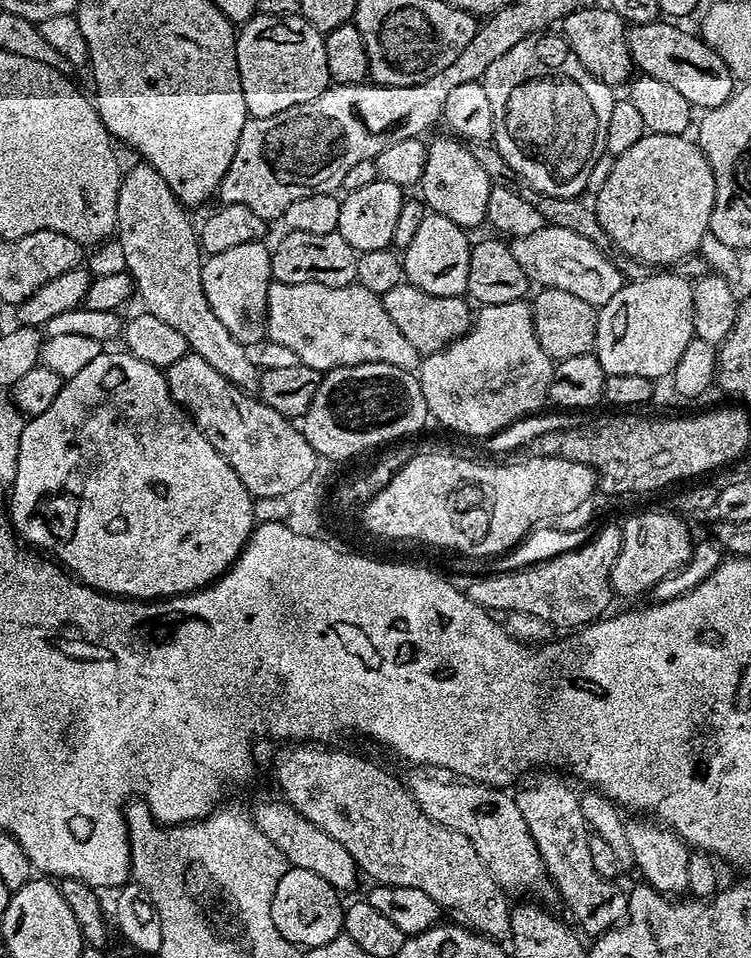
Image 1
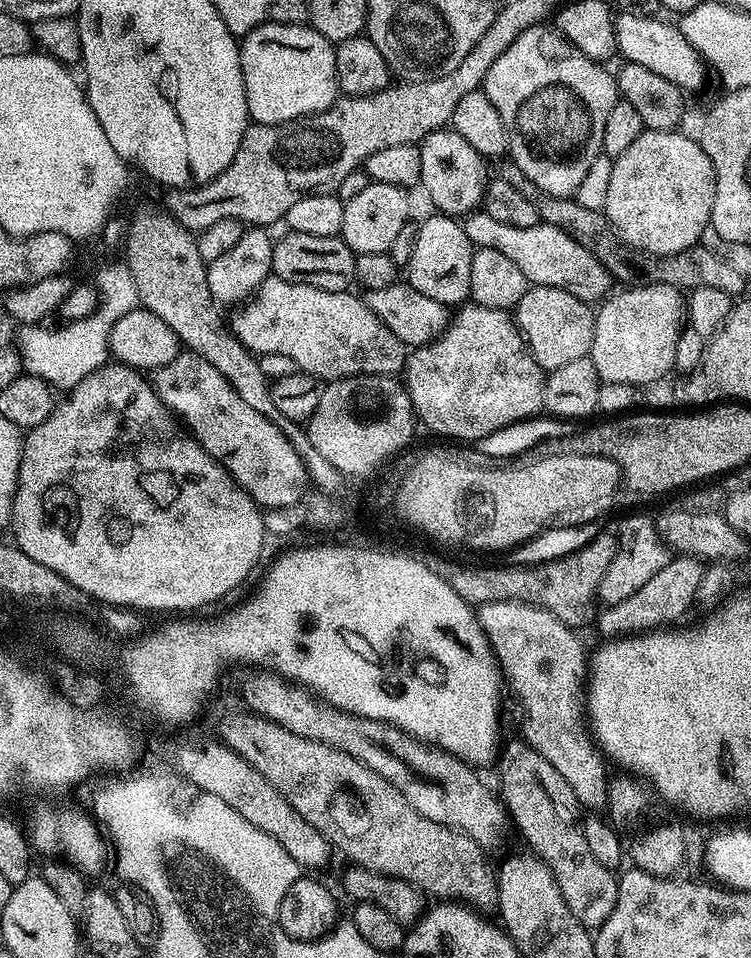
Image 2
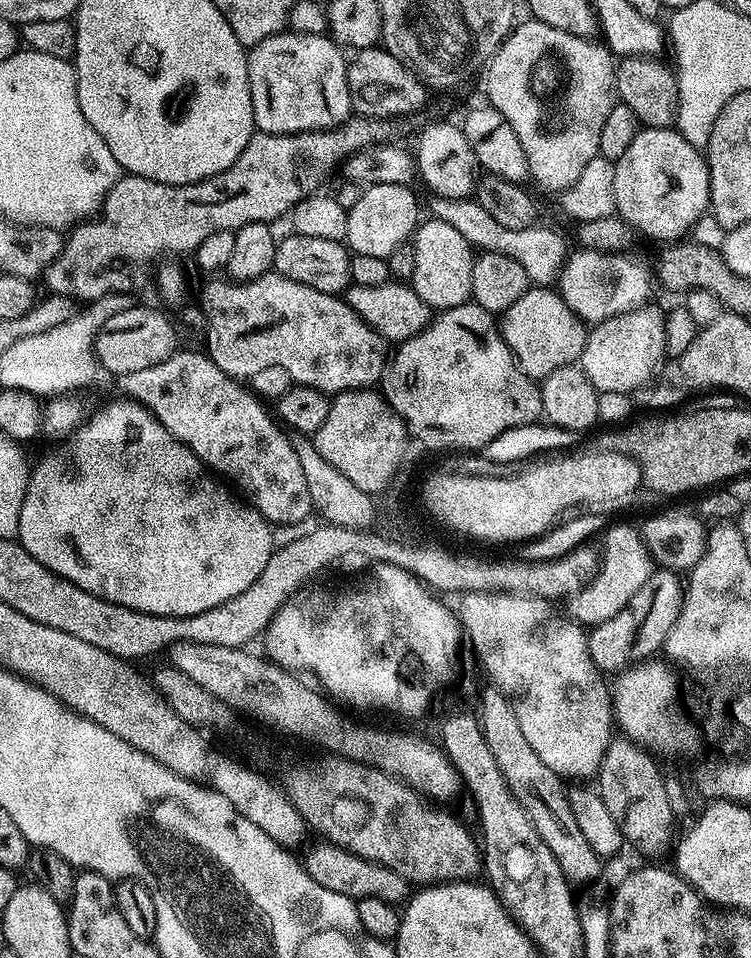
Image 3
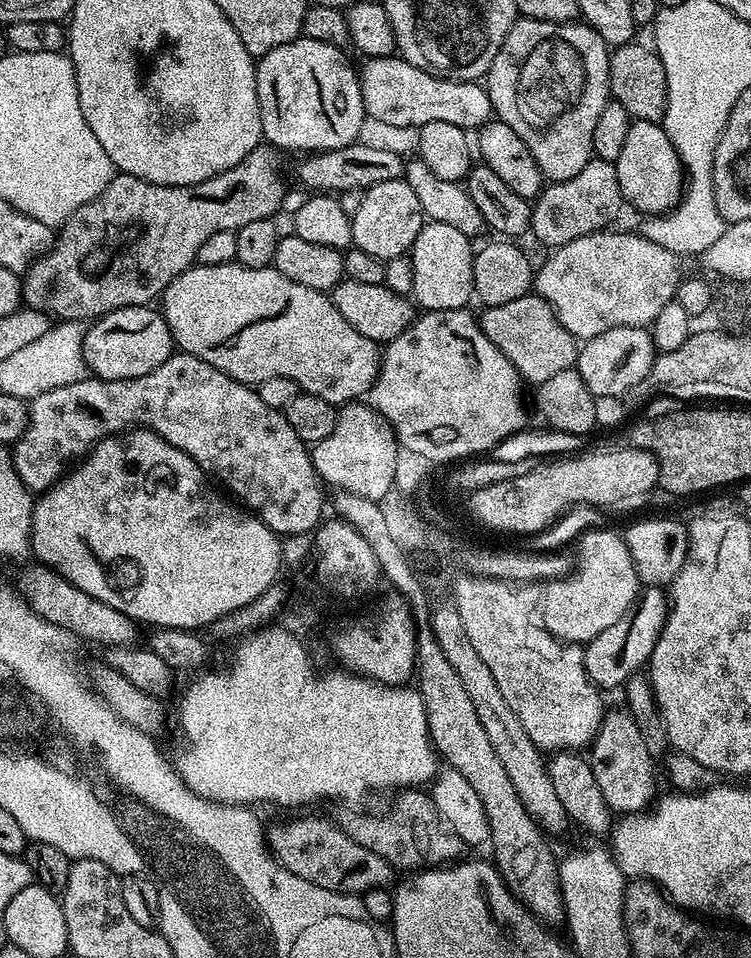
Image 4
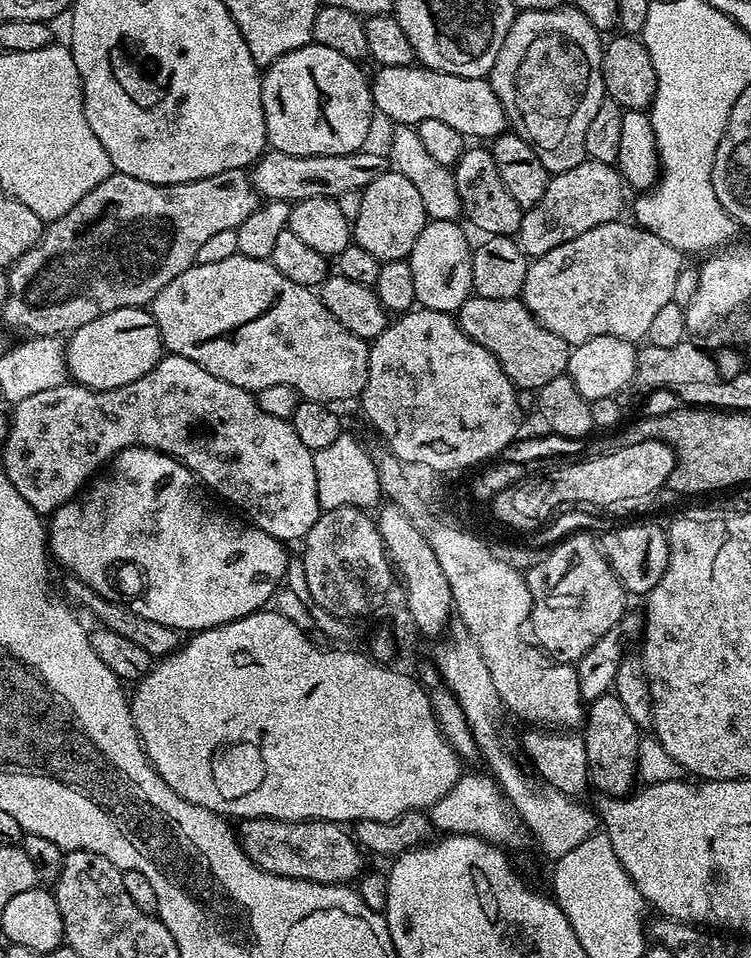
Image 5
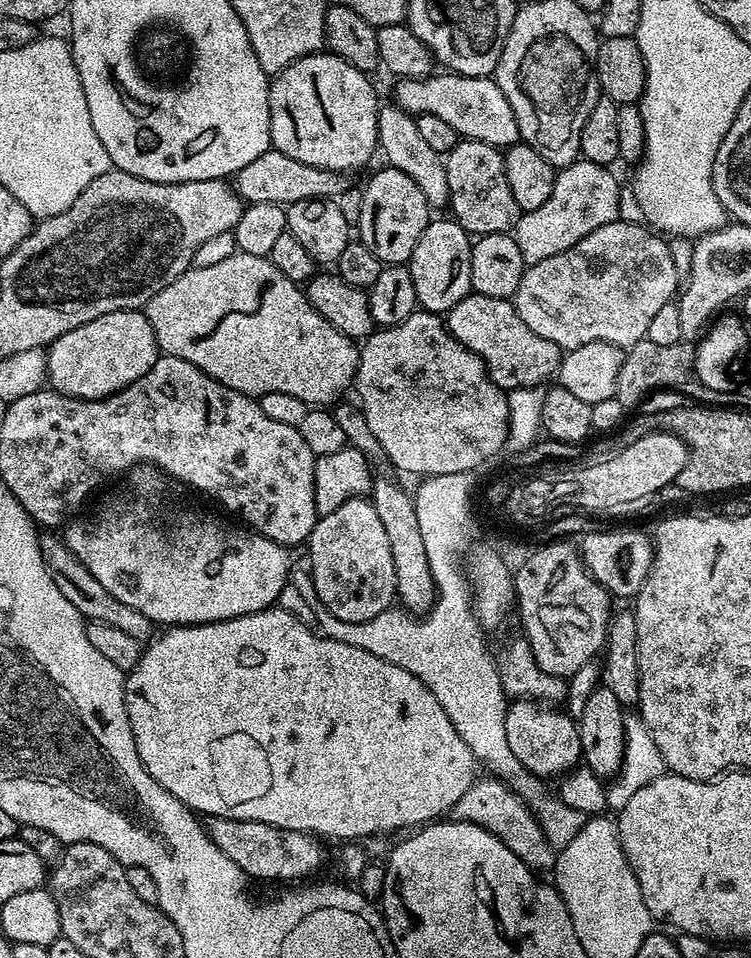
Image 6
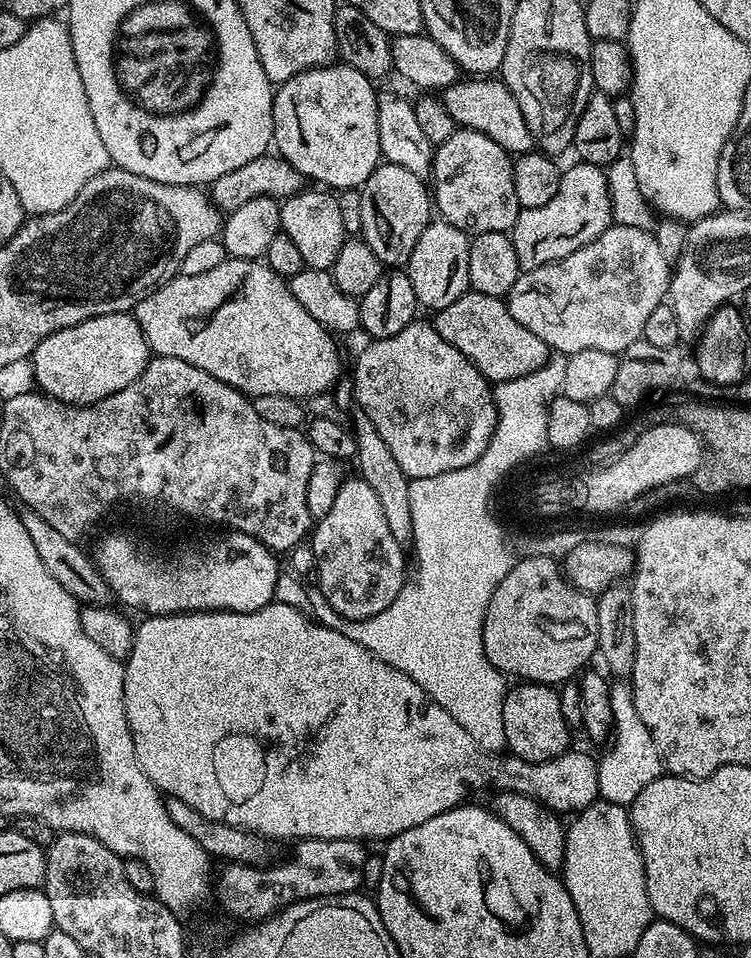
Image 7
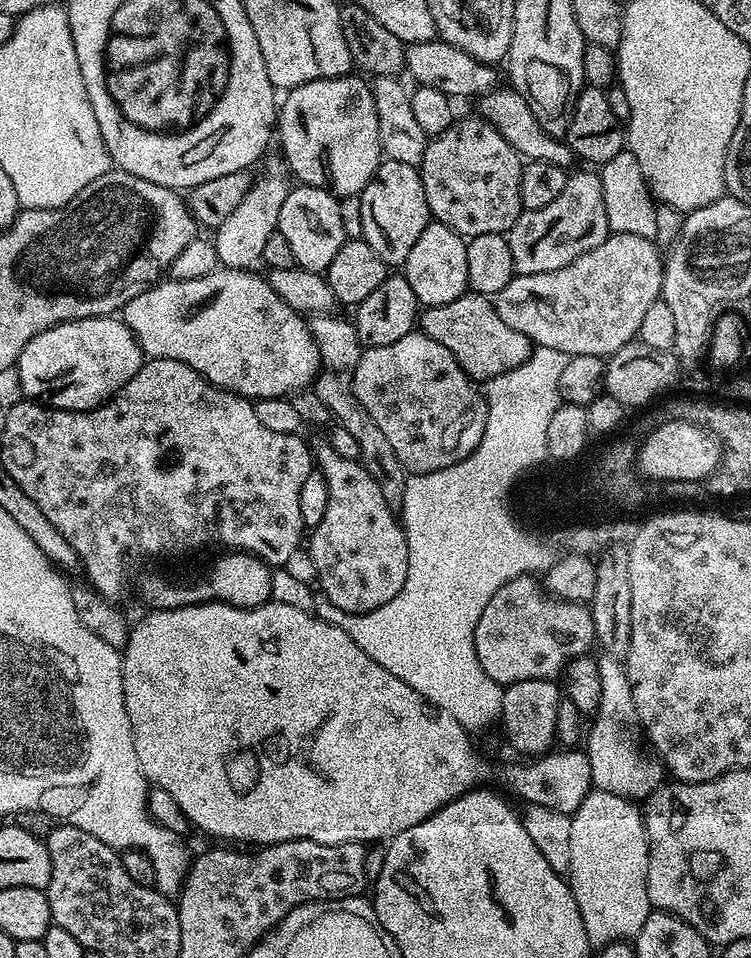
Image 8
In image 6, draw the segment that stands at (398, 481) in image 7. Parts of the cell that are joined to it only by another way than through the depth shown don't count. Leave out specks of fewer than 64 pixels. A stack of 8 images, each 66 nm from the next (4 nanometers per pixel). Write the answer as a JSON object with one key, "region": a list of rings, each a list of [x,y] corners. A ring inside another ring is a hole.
{"region":[[[380,474],[373,479],[370,499],[382,526],[386,526],[386,538],[390,542],[390,554],[394,554],[396,595],[399,603],[413,614],[423,614],[436,603],[436,583],[430,574],[430,562],[426,558],[426,542],[422,542],[422,530],[418,526],[416,501],[396,480]]]}

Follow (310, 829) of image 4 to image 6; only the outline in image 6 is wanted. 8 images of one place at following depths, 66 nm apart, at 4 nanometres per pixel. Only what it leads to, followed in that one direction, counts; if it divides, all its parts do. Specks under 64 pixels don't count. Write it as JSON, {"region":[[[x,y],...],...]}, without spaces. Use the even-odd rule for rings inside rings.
{"region":[[[210,816],[203,821],[204,831],[236,866],[241,868],[245,877],[256,880],[298,880],[310,872],[316,872],[324,860],[324,848],[321,837],[311,832],[282,830],[266,822],[253,820],[235,820]]]}

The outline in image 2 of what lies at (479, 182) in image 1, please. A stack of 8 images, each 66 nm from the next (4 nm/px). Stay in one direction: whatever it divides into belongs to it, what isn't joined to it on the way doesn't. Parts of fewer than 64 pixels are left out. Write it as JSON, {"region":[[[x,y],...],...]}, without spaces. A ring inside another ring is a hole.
{"region":[[[445,126],[439,128],[437,132],[432,132],[429,136],[424,137],[423,140],[420,141],[418,145],[420,149],[420,157],[422,158],[422,174],[420,175],[420,183],[419,187],[421,189],[424,188],[424,192],[426,195],[432,199],[432,204],[437,213],[450,216],[453,218],[463,218],[468,215],[470,212],[477,211],[484,203],[484,190],[486,187],[486,175],[484,176],[484,164],[486,164],[485,157],[482,157],[478,154],[478,150],[474,150],[474,146],[470,146],[470,142],[466,142],[466,138],[462,138],[462,134],[458,134],[457,132],[452,131],[451,127]]]}

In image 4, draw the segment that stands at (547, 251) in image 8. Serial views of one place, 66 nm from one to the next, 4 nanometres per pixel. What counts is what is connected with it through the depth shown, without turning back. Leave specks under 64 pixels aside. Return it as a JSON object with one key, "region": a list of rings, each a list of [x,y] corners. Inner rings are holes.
{"region":[[[591,159],[574,178],[557,180],[549,183],[544,191],[536,197],[532,204],[532,226],[531,235],[536,235],[536,240],[540,244],[545,244],[548,250],[560,248],[564,243],[572,242],[583,235],[590,235],[591,232],[599,232],[607,229],[620,216],[620,207],[625,207],[626,201],[618,186],[618,174],[616,165],[610,160]]]}

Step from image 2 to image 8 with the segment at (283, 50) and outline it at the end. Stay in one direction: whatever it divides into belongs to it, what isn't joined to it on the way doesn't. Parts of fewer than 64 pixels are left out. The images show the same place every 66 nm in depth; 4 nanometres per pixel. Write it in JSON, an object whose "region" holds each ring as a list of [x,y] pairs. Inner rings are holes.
{"region":[[[356,74],[306,82],[297,88],[287,89],[285,98],[278,108],[278,144],[284,151],[283,163],[300,184],[324,188],[337,198],[359,196],[370,178],[382,163],[378,114],[374,106],[372,90],[367,79]]]}

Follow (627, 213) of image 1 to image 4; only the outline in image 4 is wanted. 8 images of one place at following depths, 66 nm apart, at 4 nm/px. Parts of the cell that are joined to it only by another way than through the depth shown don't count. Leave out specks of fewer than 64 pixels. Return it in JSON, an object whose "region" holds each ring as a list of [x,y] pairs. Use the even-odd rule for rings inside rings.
{"region":[[[632,120],[626,134],[626,146],[622,146],[622,154],[618,154],[614,163],[621,194],[629,205],[644,212],[640,214],[667,213],[684,191],[684,167],[660,124]]]}

